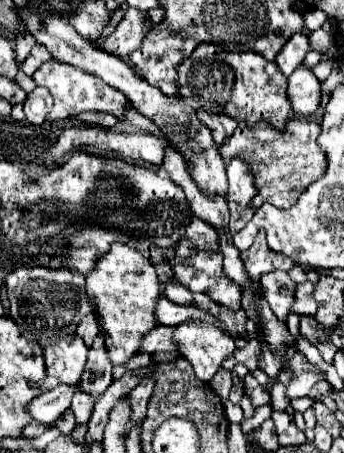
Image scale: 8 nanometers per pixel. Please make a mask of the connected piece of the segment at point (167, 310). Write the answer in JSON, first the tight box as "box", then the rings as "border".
{"box":[157,297,227,333],"border":[[[165,297],[159,299],[159,303],[157,303],[157,321],[161,325],[173,325],[173,327],[177,327],[177,325],[181,325],[181,323],[185,323],[189,319],[197,319],[197,321],[203,321],[203,323],[213,323],[215,327],[219,327],[221,331],[227,333],[225,323],[221,323],[219,319],[215,319],[211,313],[205,313],[205,311],[201,311],[197,307],[175,305],[175,303],[171,303]]]}

